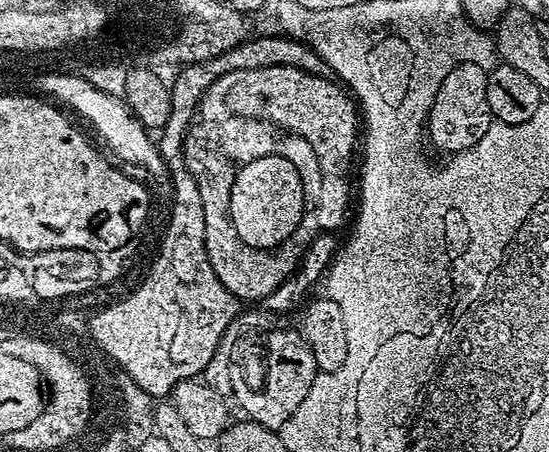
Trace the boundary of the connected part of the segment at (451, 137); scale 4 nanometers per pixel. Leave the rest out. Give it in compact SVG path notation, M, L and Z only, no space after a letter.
M457 64L437 90L425 125L429 144L446 154L467 152L492 126L487 97L488 69L482 64Z

